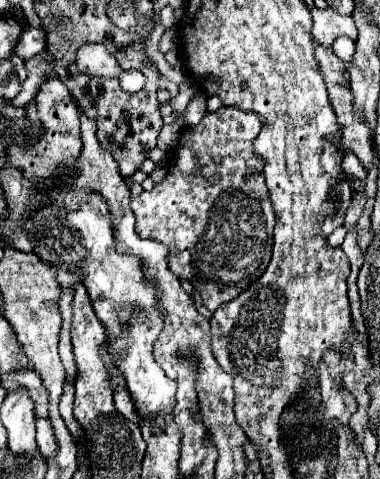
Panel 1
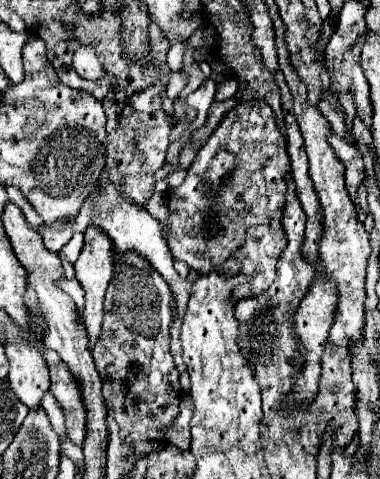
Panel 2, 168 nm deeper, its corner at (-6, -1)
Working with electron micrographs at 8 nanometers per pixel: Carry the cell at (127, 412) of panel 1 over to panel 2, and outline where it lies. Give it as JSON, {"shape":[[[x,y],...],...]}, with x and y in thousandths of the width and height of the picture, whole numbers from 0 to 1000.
{"shape":[[[484,827],[474,839],[474,864],[437,898],[437,919],[479,939],[500,935],[500,873],[505,873],[505,835],[500,827]]]}

